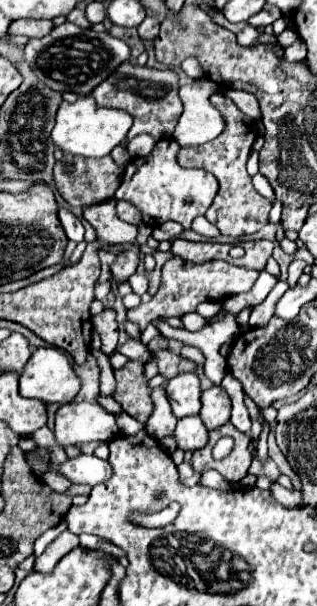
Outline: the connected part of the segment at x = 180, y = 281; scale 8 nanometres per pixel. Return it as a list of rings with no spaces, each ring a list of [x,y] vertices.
[[[173,256],[171,260],[165,262],[163,266],[163,278],[161,278],[161,288],[153,296],[151,302],[141,304],[131,310],[127,310],[127,318],[145,330],[145,326],[151,320],[157,320],[159,317],[177,317],[181,318],[183,314],[195,312],[197,304],[201,302],[217,302],[227,296],[247,292],[259,278],[257,270],[241,268],[241,266],[231,266],[223,260],[211,260],[205,264],[193,264],[187,260],[181,260],[179,256]]]

